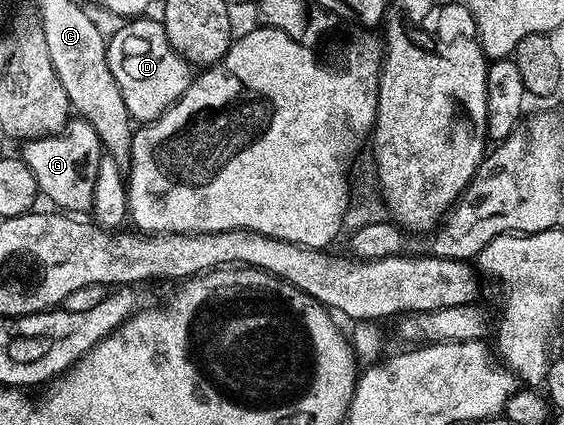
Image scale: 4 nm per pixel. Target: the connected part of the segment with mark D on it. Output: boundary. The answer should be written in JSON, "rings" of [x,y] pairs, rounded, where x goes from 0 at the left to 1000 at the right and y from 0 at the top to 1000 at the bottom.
{"rings":[[[236,40],[190,92],[188,144],[216,219],[225,266],[245,292],[282,278],[342,198],[344,160],[296,96],[293,59],[284,42]]]}

